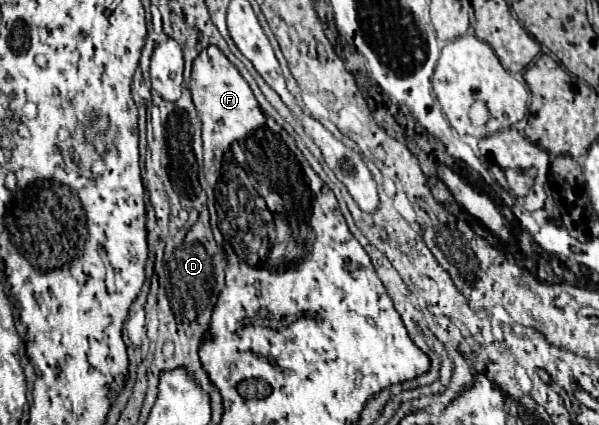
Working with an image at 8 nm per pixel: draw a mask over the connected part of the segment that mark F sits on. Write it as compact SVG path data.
M208 46L194 60L190 92L202 120L204 168L220 168L220 164L224 164L224 156L228 156L228 148L232 148L232 144L244 144L244 140L248 140L252 132L260 132L260 128L268 128L268 132L282 136L282 128L270 116L264 116L246 80L216 46Z

